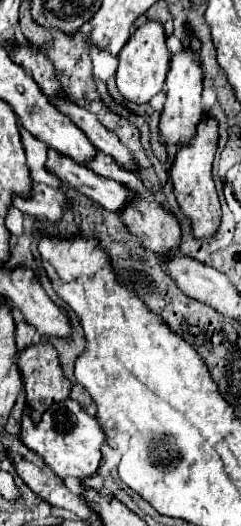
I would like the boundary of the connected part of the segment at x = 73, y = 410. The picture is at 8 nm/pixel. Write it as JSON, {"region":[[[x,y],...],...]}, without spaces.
{"region":[[[63,400],[61,404],[49,406],[43,412],[41,422],[37,426],[33,426],[29,412],[25,410],[19,438],[29,450],[39,454],[43,458],[43,462],[63,480],[69,476],[79,478],[79,480],[93,476],[103,458],[101,446],[105,444],[105,434],[99,426],[97,418],[89,416],[75,400]]]}

